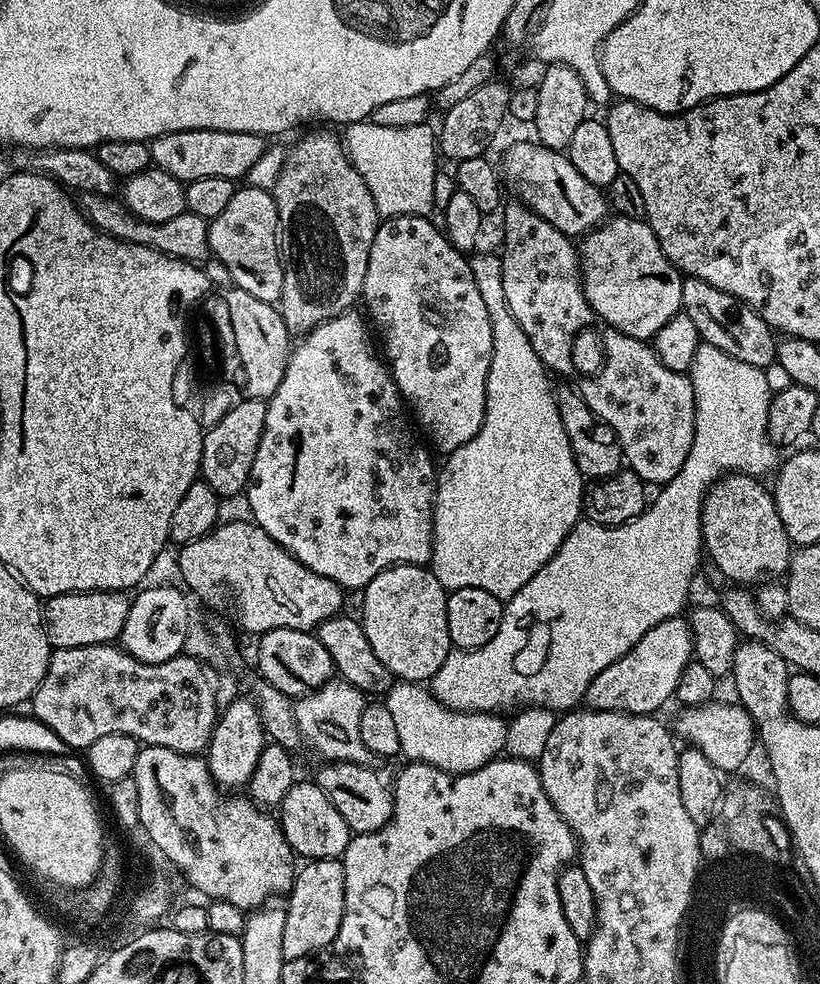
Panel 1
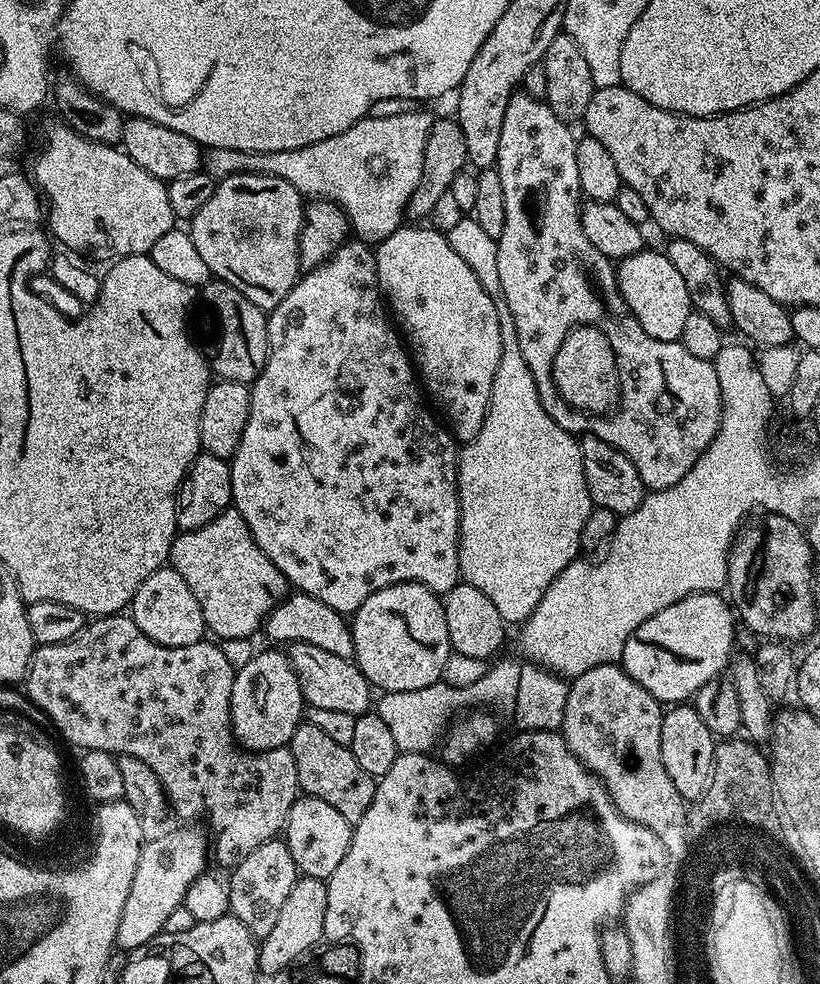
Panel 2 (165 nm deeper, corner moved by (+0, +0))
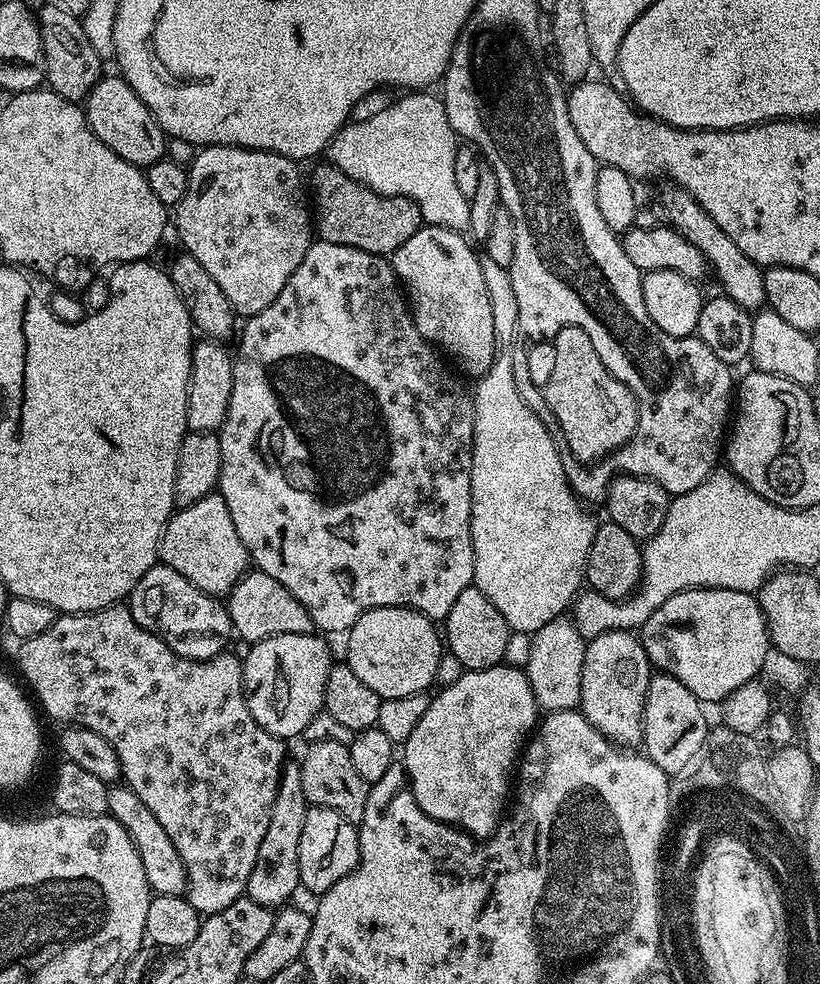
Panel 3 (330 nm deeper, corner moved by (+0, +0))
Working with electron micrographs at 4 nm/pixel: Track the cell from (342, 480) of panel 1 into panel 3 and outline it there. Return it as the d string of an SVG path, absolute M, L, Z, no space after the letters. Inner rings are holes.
M317 239L306 250L306 258L302 258L298 270L294 270L294 274L290 274L290 282L286 282L286 286L282 286L282 294L278 294L278 298L274 298L274 302L270 302L270 306L266 306L266 310L262 310L258 314L247 317L247 319L243 321L242 327L239 329L238 340L239 336L240 349L235 349L232 362L232 369L234 370L234 390L230 394L230 406L226 410L224 424L218 429L220 445L222 446L222 470L220 471L218 491L221 498L226 502L226 507L230 510L230 518L234 518L234 530L238 530L238 538L242 538L242 542L246 546L251 563L255 565L259 571L270 574L270 578L278 578L278 582L282 582L282 586L286 586L286 590L290 590L290 594L294 594L294 598L298 598L298 602L302 602L302 606L306 606L306 610L310 614L313 625L324 634L329 634L328 632L340 632L340 634L347 633L348 629L354 626L354 622L358 622L358 618L362 614L366 614L375 608L413 608L415 612L420 612L422 615L430 617L433 622L443 622L450 614L450 606L454 606L454 601L458 598L458 594L462 594L462 590L473 587L473 397L470 395L469 389L467 392L467 390L460 385L459 378L461 379L461 377L457 375L455 371L452 373L451 370L448 369L449 361L445 359L445 357L441 355L433 345L429 344L426 338L422 338L422 334L418 334L418 326L412 317L412 310L409 301L406 299L405 293L402 291L402 285L400 281L397 280L396 271L393 270L391 263L389 263L383 255L367 253L366 250L355 249L354 246L334 245L333 242L326 242Z

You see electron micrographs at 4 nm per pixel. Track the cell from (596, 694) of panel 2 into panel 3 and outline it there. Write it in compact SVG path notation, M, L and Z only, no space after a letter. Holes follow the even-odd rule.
M619 628L591 637L584 645L578 710L607 740L620 746L639 745L644 738L646 690L652 675L652 663L635 631Z

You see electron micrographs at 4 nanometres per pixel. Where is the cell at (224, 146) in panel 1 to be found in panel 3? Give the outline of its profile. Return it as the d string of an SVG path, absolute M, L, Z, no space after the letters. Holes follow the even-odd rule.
M101 75L100 81L90 90L88 99L83 101L82 107L88 118L88 124L92 127L92 132L106 146L110 146L110 150L114 150L118 158L130 162L135 168L141 170L146 170L154 162L165 159L166 133L164 129L160 127L154 114L146 106L146 102L142 102L138 94L134 94L134 90L124 81L123 76Z

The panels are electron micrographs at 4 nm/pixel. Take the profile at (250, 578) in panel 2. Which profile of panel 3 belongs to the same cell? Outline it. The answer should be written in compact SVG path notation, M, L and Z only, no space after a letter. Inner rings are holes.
M219 491L206 494L206 498L198 498L185 508L176 508L168 524L164 528L164 537L160 539L159 559L168 567L178 570L198 590L217 598L227 597L232 587L240 581L250 568L250 557L242 538L238 538L238 530L234 530L234 518L230 518L230 510L221 498Z

